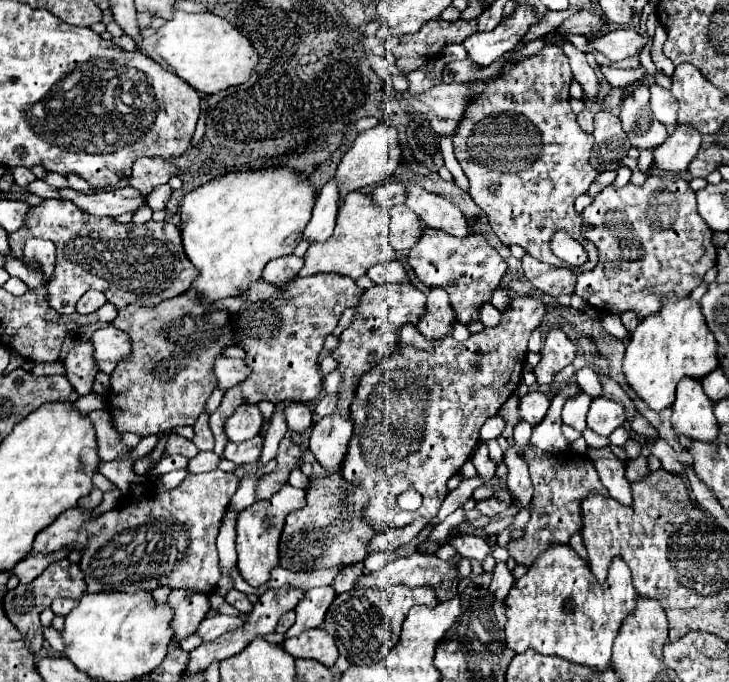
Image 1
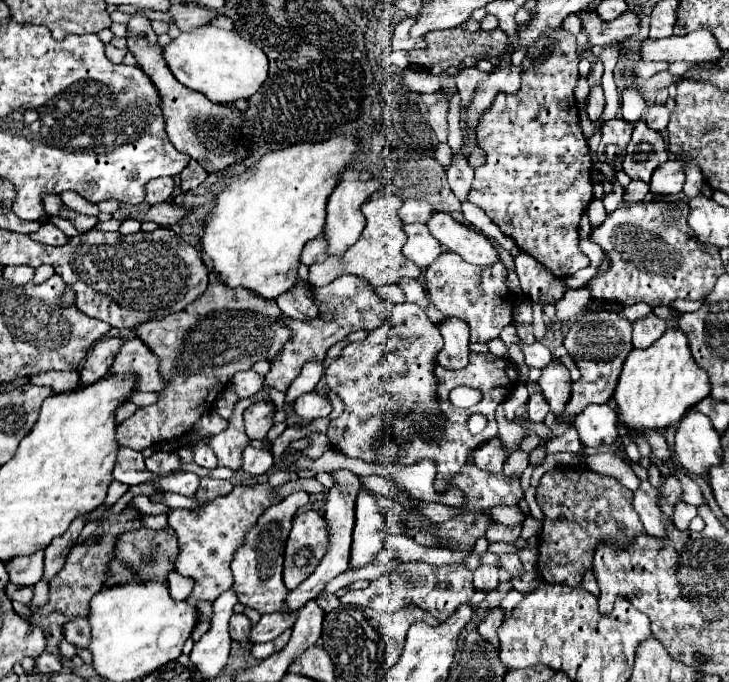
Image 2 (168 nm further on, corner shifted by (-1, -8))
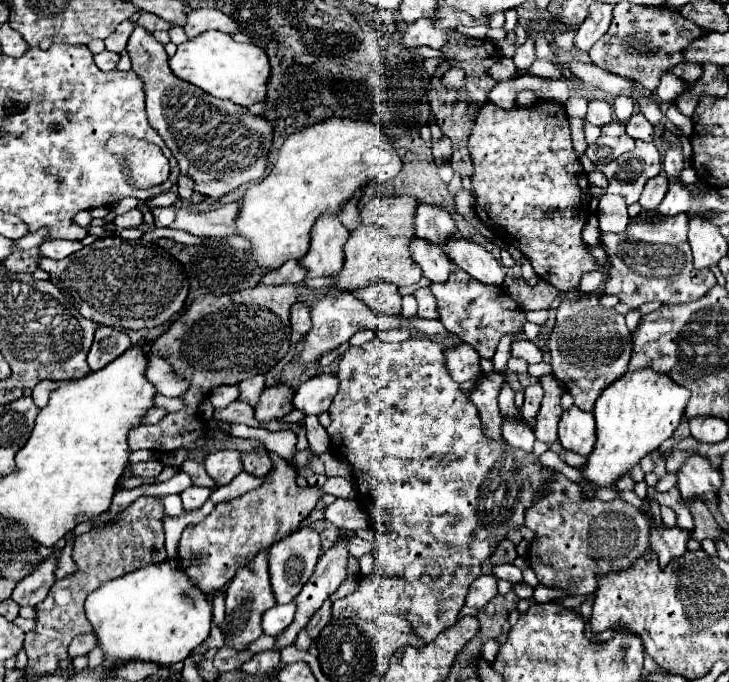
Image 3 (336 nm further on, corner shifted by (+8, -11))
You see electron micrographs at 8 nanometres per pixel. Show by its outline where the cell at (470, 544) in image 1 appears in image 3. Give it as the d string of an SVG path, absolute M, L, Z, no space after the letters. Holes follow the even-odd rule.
M480 576L476 578L466 594L466 606L472 608L482 608L486 606L494 596L498 594L496 590L496 578L494 576Z

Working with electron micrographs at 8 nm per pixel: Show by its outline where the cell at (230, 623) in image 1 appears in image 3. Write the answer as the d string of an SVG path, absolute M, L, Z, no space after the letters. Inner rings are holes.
M294 602L284 605L276 604L272 610L266 610L264 616L262 616L264 634L278 636L280 632L284 632L292 624L294 614L296 614L296 604Z

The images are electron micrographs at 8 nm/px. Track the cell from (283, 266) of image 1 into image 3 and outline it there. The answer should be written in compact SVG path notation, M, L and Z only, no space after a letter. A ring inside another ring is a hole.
M302 302L292 304L292 308L290 308L290 324L292 324L292 330L298 332L298 334L306 334L310 330L312 322L310 322L310 316L308 316L308 308L304 308Z

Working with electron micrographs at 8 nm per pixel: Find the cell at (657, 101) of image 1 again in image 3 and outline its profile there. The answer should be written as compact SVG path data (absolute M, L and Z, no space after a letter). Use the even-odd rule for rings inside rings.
M634 114L628 122L626 122L626 132L632 138L640 138L646 142L654 140L654 126L644 118L644 114Z

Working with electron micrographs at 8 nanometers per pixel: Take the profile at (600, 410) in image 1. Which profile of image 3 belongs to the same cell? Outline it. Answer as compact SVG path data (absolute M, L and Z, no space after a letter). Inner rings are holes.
M572 406L562 414L558 424L560 444L572 452L588 456L596 444L596 422L592 412L582 412Z

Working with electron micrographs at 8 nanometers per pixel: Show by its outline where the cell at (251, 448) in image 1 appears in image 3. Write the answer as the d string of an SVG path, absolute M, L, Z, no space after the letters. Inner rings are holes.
M248 452L242 456L242 466L248 474L254 476L264 476L268 474L268 470L272 468L272 462L268 458L268 454L256 454L256 452Z

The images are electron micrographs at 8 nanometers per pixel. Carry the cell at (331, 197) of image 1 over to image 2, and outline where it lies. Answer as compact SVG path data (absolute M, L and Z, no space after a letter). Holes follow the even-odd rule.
M321 235L321 237L309 241L309 243L303 247L303 253L301 253L299 261L309 267L309 265L313 265L313 263L325 261L325 257L327 257L327 255L325 255L325 237Z

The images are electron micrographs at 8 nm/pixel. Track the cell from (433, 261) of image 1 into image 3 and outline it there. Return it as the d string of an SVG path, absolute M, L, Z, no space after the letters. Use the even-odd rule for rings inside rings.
M454 270L446 282L432 282L430 290L438 302L438 316L444 328L468 342L480 358L492 358L500 338L508 332L522 332L524 310L500 286L474 280L464 270Z

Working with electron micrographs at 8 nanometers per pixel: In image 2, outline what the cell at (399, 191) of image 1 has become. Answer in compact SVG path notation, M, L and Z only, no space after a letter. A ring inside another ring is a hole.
M407 199L405 205L399 211L399 217L403 223L427 223L433 215L433 207L427 201L421 199Z

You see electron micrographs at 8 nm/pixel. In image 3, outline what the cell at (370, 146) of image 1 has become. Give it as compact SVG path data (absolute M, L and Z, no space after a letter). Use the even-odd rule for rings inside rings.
M338 212L320 214L310 232L310 250L300 260L300 264L308 268L308 276L312 278L330 276L344 266L342 246L346 244L350 232L338 218Z

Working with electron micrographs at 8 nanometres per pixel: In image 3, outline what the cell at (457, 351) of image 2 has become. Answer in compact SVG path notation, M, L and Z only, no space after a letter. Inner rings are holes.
M466 342L446 348L444 358L446 358L446 370L454 382L470 380L482 372L478 366L480 358L476 356L476 350L472 346L468 346Z

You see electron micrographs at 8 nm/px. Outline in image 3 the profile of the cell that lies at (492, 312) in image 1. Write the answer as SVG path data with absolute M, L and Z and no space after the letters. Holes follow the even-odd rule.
M512 340L512 344L510 344L510 354L514 356L514 358L522 358L522 360L526 360L526 362L540 362L542 360L542 352L540 352L540 348L536 346L536 344L532 344L530 340Z

